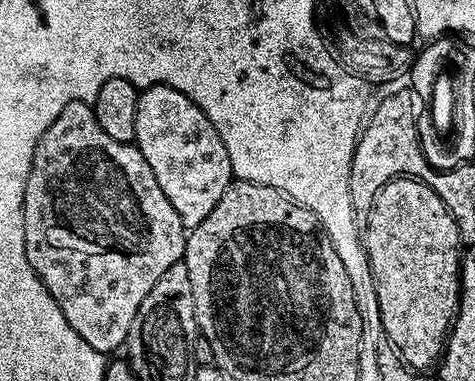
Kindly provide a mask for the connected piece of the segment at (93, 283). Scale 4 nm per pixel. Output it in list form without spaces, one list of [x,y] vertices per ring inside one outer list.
[[[71,100],[69,106],[65,106],[65,110],[57,114],[57,118],[53,118],[53,126],[45,130],[45,134],[35,147],[23,195],[23,241],[27,261],[31,263],[51,297],[61,306],[61,314],[65,314],[69,326],[73,326],[73,330],[77,330],[77,334],[81,334],[81,338],[85,338],[85,342],[93,346],[93,350],[110,354],[118,348],[120,351],[126,345],[127,335],[133,326],[133,318],[137,318],[137,310],[141,302],[145,302],[149,290],[157,286],[157,278],[161,278],[161,274],[165,274],[169,266],[182,261],[183,251],[187,245],[187,232],[181,218],[177,218],[177,210],[173,210],[169,198],[165,198],[165,190],[157,186],[157,178],[153,178],[153,170],[149,170],[149,162],[145,162],[145,154],[141,154],[141,150],[133,142],[126,144],[117,142],[117,138],[109,138],[109,134],[101,130],[101,122],[97,122],[95,109],[88,101]]]

